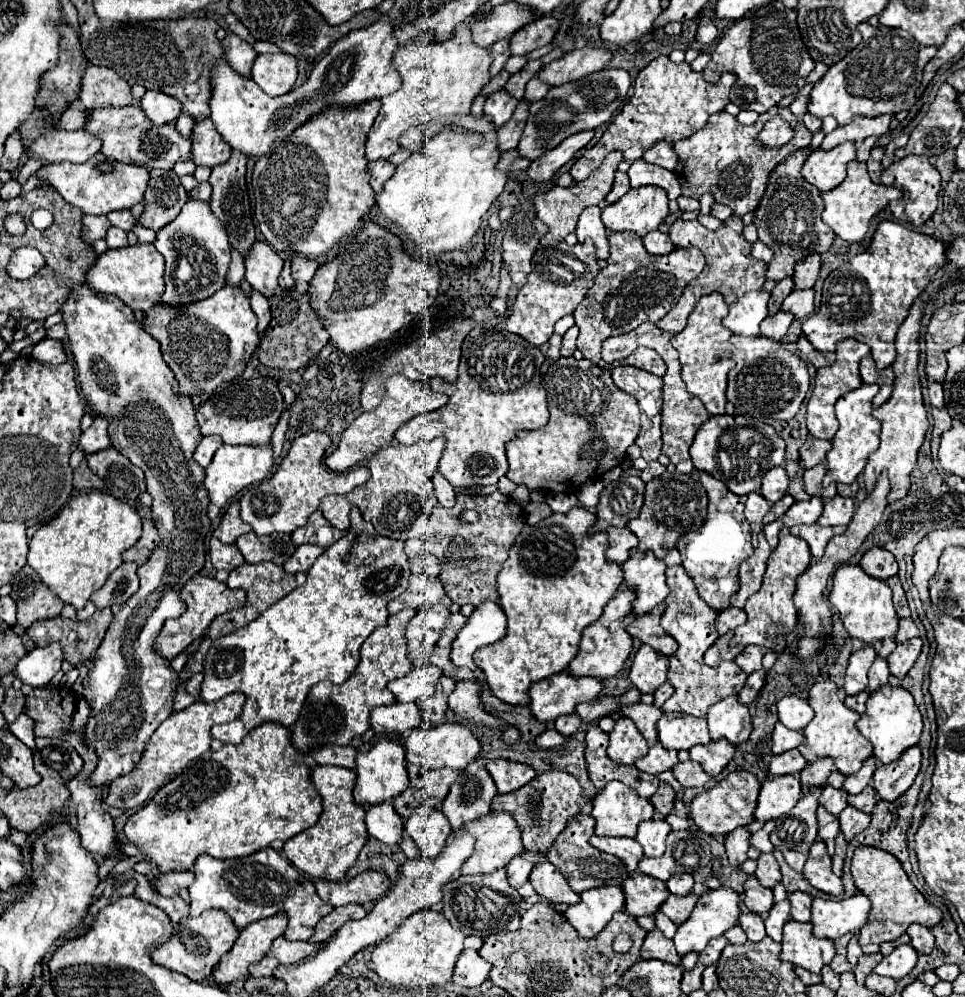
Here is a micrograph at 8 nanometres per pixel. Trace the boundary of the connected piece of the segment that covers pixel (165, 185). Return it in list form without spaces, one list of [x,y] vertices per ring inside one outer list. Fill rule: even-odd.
[[[150,171],[150,183],[144,193],[144,213],[138,223],[142,227],[160,231],[168,225],[182,205],[188,201],[188,193],[182,187],[174,171]]]

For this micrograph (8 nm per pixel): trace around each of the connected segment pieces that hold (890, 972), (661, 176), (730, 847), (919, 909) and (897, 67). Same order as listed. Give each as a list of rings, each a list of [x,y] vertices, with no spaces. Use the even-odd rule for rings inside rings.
[[[898,945],[888,957],[882,959],[882,963],[874,967],[874,971],[882,977],[890,977],[898,981],[914,969],[916,961],[918,961],[918,953],[914,951],[912,945]]]
[[[638,159],[628,169],[630,187],[642,187],[642,185],[658,185],[668,193],[668,199],[678,199],[682,195],[680,183],[672,171],[666,171],[658,165],[650,165],[644,159]]]
[[[736,827],[734,831],[730,831],[730,835],[726,835],[724,847],[726,847],[726,855],[728,855],[730,865],[738,867],[748,859],[746,857],[746,851],[750,849],[748,837],[750,837],[750,831],[746,827]]]
[[[858,847],[852,857],[852,877],[854,885],[862,895],[866,895],[872,903],[870,915],[866,925],[860,929],[860,945],[866,943],[884,943],[884,941],[894,941],[900,935],[906,933],[908,925],[918,923],[924,927],[934,927],[942,919],[942,911],[934,905],[930,905],[922,893],[910,883],[908,875],[904,873],[902,865],[894,855],[888,855],[882,849],[876,847]]]
[[[860,23],[858,31],[862,33],[862,43],[840,63],[830,67],[822,81],[814,85],[808,101],[810,115],[818,119],[832,115],[838,125],[846,125],[858,115],[896,115],[900,111],[908,111],[916,103],[916,89],[920,87],[922,71],[936,55],[936,47],[920,47],[916,39],[902,29]]]

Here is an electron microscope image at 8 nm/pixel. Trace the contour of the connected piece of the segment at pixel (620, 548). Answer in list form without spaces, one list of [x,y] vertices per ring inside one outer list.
[[[610,527],[606,529],[610,535],[610,547],[606,551],[606,561],[608,563],[626,563],[626,559],[630,557],[630,551],[638,545],[638,537],[628,531],[626,527]]]

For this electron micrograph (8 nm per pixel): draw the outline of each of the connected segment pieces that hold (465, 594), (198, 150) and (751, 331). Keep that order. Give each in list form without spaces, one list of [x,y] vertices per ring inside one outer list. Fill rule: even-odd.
[[[500,491],[482,497],[482,495],[456,495],[456,505],[452,509],[444,509],[436,505],[430,515],[430,523],[426,529],[424,551],[440,559],[440,579],[446,589],[446,595],[458,603],[480,605],[482,601],[498,601],[496,593],[496,571],[508,559],[508,547],[514,543],[522,527],[526,525],[524,511]],[[462,511],[476,511],[478,521],[466,523],[462,521]]]
[[[200,119],[192,131],[192,161],[196,165],[216,167],[230,157],[230,145],[216,131],[212,119]]]
[[[748,291],[730,305],[730,313],[722,323],[736,335],[744,337],[760,335],[758,327],[768,315],[768,299],[770,293],[766,291]]]

